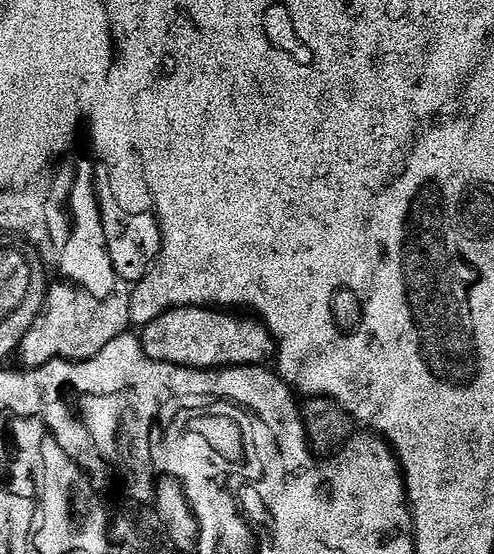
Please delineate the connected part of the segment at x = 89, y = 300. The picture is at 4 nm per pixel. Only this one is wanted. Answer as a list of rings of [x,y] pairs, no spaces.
[[[64,283],[50,290],[45,300],[45,313],[25,336],[25,360],[29,368],[38,368],[52,360],[90,360],[104,352],[105,347],[119,334],[119,328],[101,317],[97,309],[98,301],[94,297],[72,283]]]

